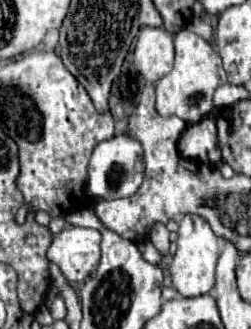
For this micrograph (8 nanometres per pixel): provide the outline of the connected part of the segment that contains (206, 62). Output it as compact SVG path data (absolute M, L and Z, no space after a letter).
M183 28L175 34L175 66L173 70L155 82L157 94L157 112L161 116L179 116L187 124L199 122L213 108L213 92L219 84L227 82L227 74L221 66L219 54L213 50L209 42L205 42L195 32Z

